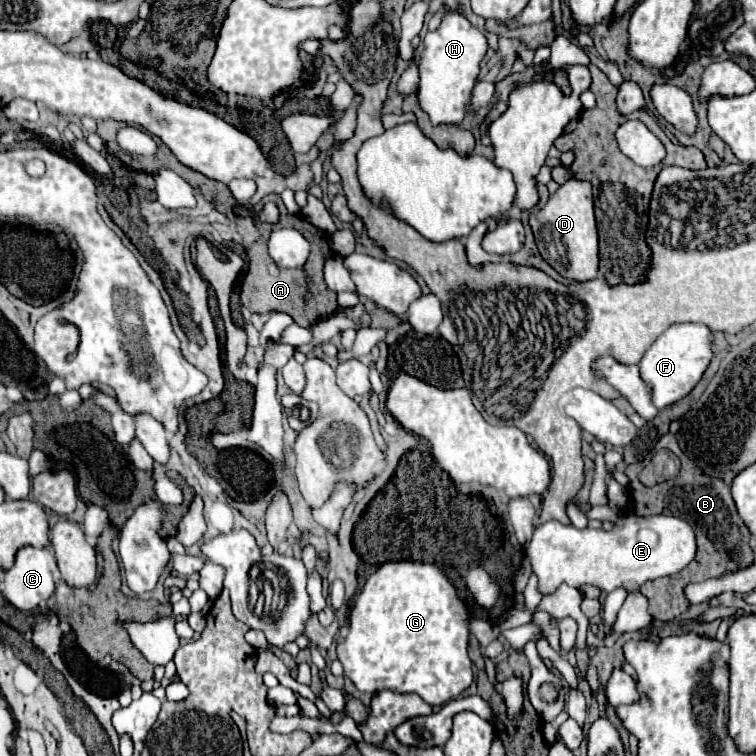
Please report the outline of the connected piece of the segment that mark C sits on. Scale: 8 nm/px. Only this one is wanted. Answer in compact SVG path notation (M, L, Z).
M23 546L15 554L15 564L11 570L5 574L5 588L3 596L19 610L33 610L41 600L47 600L53 590L55 590L55 572L57 572L57 562L55 556L49 548L33 548L33 546Z

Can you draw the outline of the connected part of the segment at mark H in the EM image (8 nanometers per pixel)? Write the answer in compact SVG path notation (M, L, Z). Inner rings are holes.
M445 14L441 26L435 32L427 32L421 52L421 82L419 82L419 106L429 114L431 124L455 124L459 126L465 116L465 104L479 76L479 64L487 54L487 38L479 32L463 14Z

